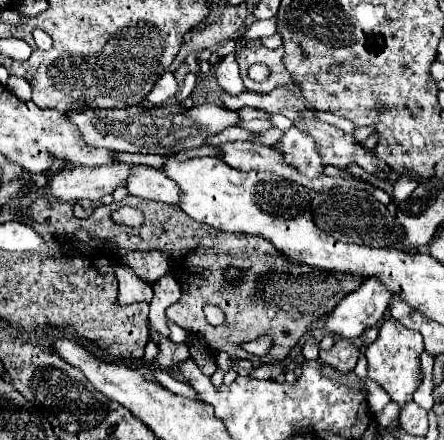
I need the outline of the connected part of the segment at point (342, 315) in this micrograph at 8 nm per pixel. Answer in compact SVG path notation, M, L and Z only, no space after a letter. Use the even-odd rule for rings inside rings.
M370 276L370 280L364 280L358 290L338 302L326 320L326 328L348 340L358 338L366 328L372 328L382 320L390 298L392 292L386 290L382 280Z

